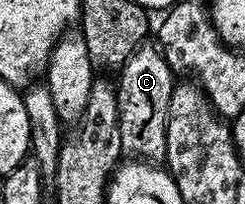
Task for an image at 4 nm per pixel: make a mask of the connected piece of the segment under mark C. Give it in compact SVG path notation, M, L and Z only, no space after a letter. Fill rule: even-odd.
M140 45L117 70L119 74L119 91L115 94L115 106L119 109L117 142L126 153L127 150L131 153L128 155L136 159L163 160L167 156L167 109L171 94L177 85L177 78L171 65L163 59L158 49L154 45L147 45Z

